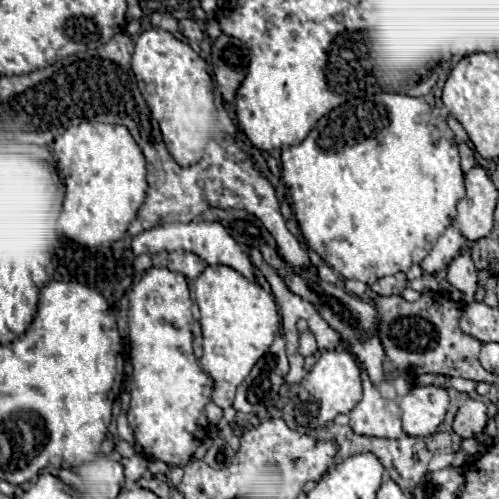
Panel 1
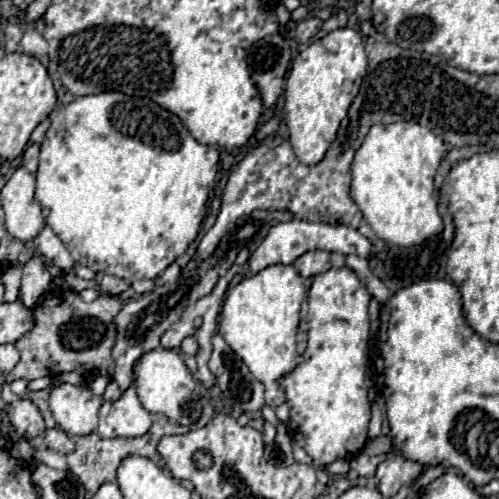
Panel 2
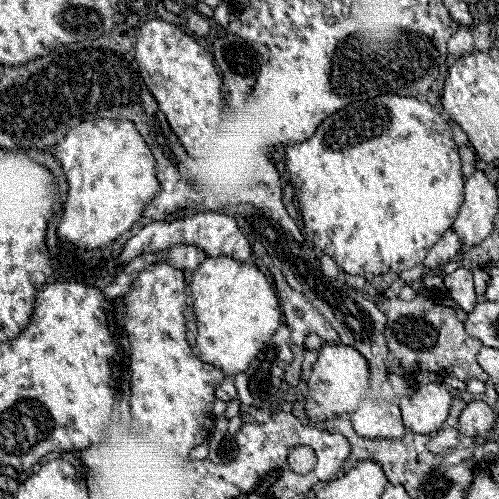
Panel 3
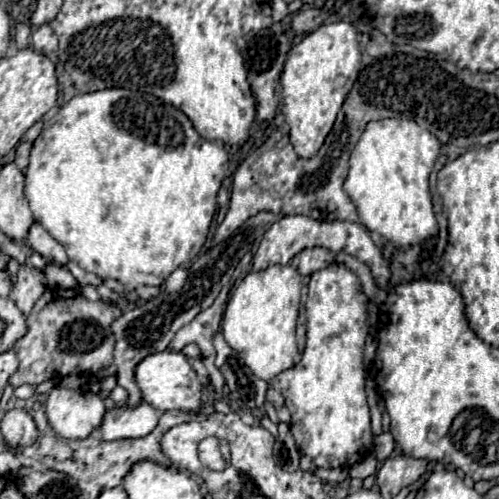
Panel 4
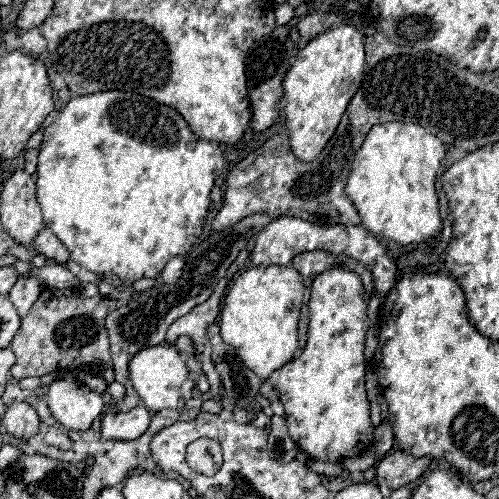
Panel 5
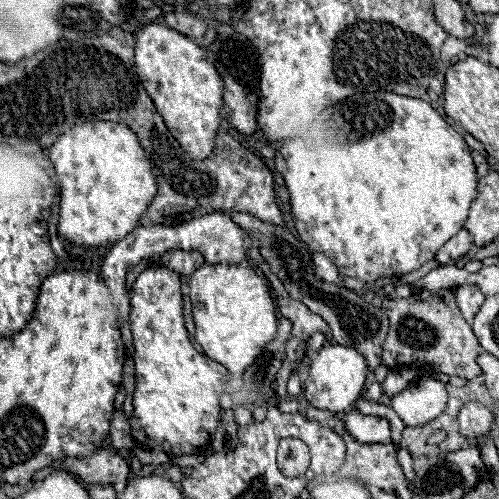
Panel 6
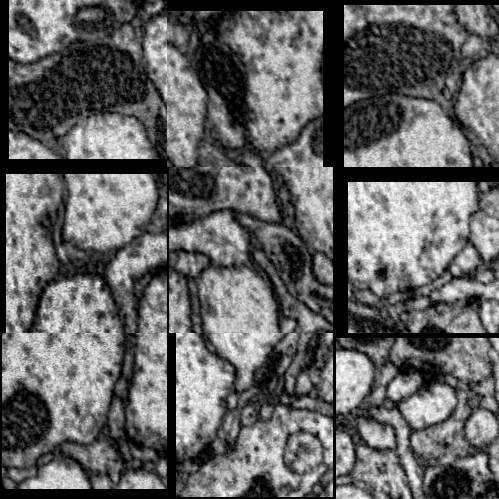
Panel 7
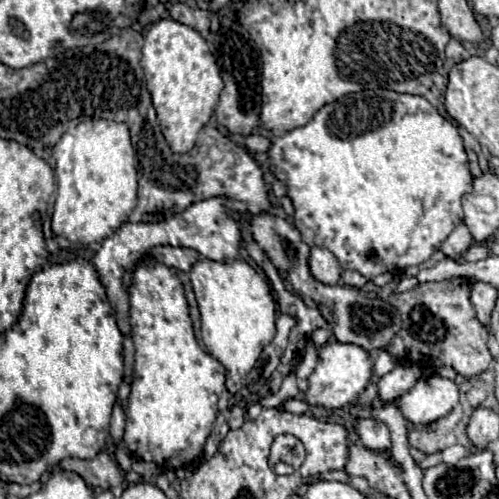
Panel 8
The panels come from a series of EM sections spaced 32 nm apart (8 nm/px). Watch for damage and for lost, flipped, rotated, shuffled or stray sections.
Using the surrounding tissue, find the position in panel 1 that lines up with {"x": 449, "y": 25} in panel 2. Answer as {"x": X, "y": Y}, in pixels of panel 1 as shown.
{"x": 49, "y": 25}

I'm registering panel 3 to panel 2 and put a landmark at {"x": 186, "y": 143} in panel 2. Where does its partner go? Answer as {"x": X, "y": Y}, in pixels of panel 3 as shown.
{"x": 317, "y": 143}

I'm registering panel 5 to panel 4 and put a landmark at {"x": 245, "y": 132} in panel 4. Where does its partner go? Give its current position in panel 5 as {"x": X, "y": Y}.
{"x": 242, "y": 135}

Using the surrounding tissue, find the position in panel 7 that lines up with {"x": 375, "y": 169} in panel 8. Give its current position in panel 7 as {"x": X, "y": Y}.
{"x": 384, "y": 189}

